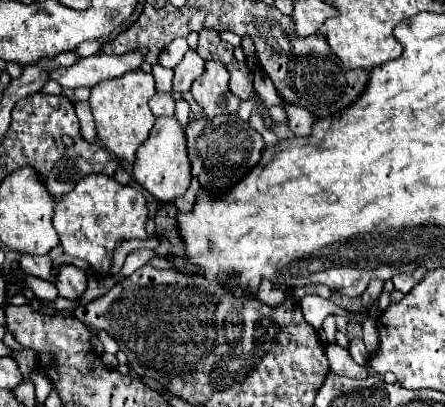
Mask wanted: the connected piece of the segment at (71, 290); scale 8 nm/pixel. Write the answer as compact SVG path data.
M61 265L55 285L59 289L59 297L77 299L83 295L83 291L87 287L87 275L83 269L79 269L75 265Z

